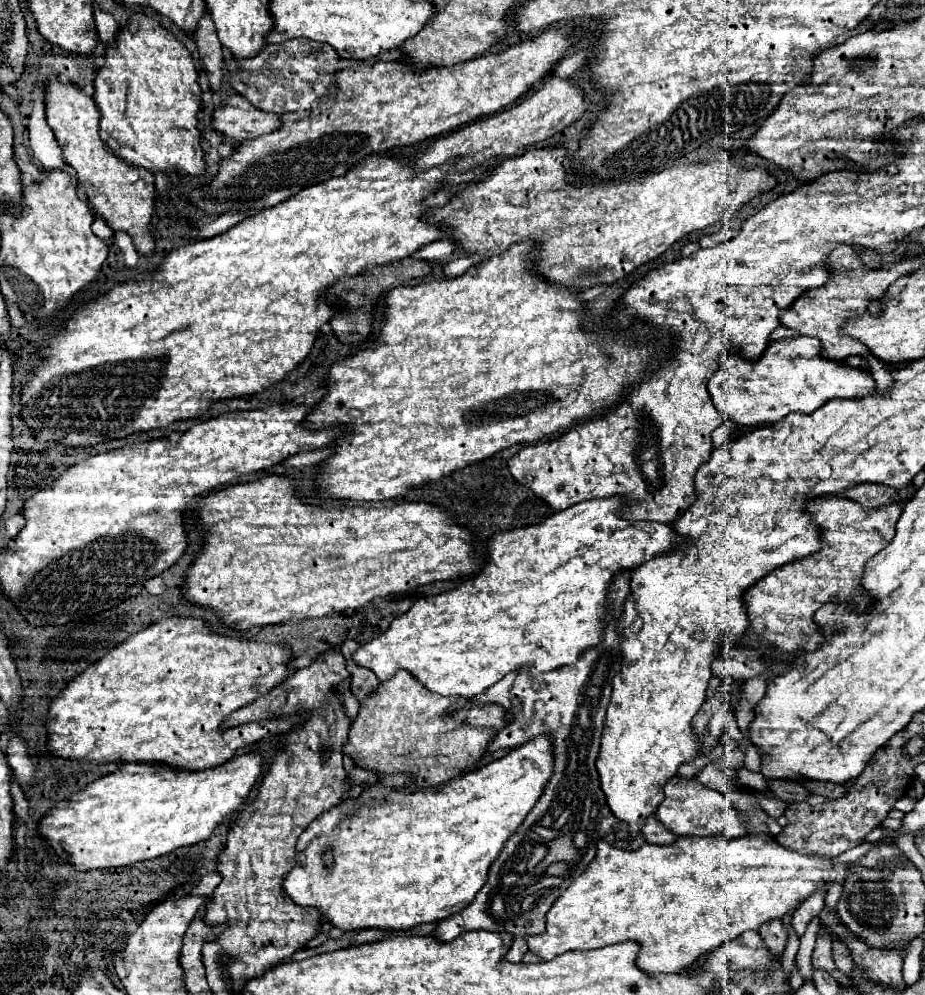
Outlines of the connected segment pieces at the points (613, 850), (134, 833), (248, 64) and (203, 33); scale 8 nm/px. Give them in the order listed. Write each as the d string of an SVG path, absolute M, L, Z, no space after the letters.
M745 835L737 839L721 837L679 837L671 845L645 843L635 851L625 851L599 841L597 857L591 865L575 879L575 883L553 903L547 913L547 931L543 935L527 939L529 951L541 959L551 961L557 955L575 949L597 949L619 941L639 941L643 945L637 965L647 973L671 973L683 971L695 963L701 955L719 947L721 943L733 941L743 931L759 929L759 925L781 919L795 911L817 891L829 891L833 885L845 887L849 875L857 875L859 883L885 881L895 867L903 867L907 855L899 855L883 867L861 867L861 865L831 865L831 857L801 853L783 847L771 835Z
M257 751L239 755L223 765L203 771L175 769L161 763L125 763L119 771L97 779L83 791L75 793L69 801L61 801L59 805L55 805L43 817L39 829L41 835L47 837L49 845L61 855L65 851L65 861L73 863L79 871L123 867L137 861L155 859L179 847L195 845L209 839L213 829L217 829L227 817L231 817L245 805L245 801L249 799L249 791L255 787L261 775L263 755Z
M291 39L279 45L267 45L263 51L259 51L259 55L255 55L253 59L245 59L245 61L237 61L237 71L235 75L231 75L231 85L239 95L245 95L255 107L263 109L263 111L275 111L275 113L289 113L289 111L299 111L299 109L309 109L315 99L325 97L329 93L329 85L331 89L335 89L335 75L339 71L339 53L327 45L327 43L315 43L311 39Z
M209 13L203 15L203 19L199 21L197 31L195 31L193 37L195 37L195 43L199 47L199 55L203 57L203 69L209 75L211 89L219 91L221 85L223 85L223 77L225 77L225 71L223 71L223 47L221 47L219 39L217 39L215 25L213 25Z

